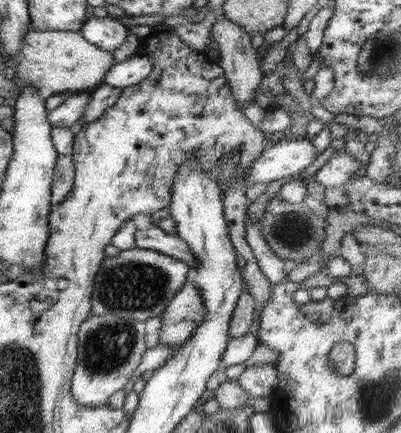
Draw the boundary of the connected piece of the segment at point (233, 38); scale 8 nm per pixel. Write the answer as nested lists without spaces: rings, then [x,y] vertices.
[[[217,16],[217,22],[213,28],[211,28],[213,34],[213,41],[217,43],[219,48],[219,66],[224,70],[224,76],[231,88],[231,94],[236,98],[236,103],[241,110],[245,109],[248,102],[254,101],[257,88],[259,88],[263,82],[263,72],[261,71],[261,60],[257,58],[258,52],[253,48],[252,36],[245,32],[243,26],[227,20],[227,18],[219,18]]]

